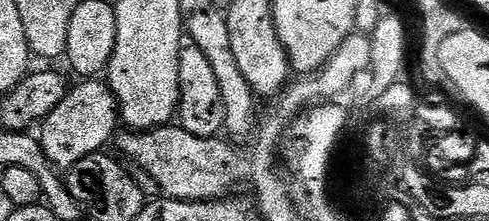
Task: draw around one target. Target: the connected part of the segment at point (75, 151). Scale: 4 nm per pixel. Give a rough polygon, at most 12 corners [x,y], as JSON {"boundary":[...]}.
{"boundary":[[79,80],[37,134],[56,168],[100,153],[121,122],[106,81]]}

